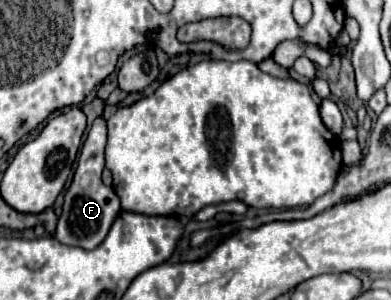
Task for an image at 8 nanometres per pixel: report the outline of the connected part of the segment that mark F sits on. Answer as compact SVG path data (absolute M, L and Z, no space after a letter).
M99 116L91 124L91 130L89 130L87 140L83 142L83 148L79 154L79 162L77 162L77 170L73 174L71 186L67 188L67 192L63 196L63 212L59 216L57 230L55 230L55 238L61 244L79 246L85 250L97 248L105 240L113 220L121 212L119 198L117 198L115 190L101 182L101 172L105 166L105 160L103 160L105 142L107 142L107 122L103 116Z

